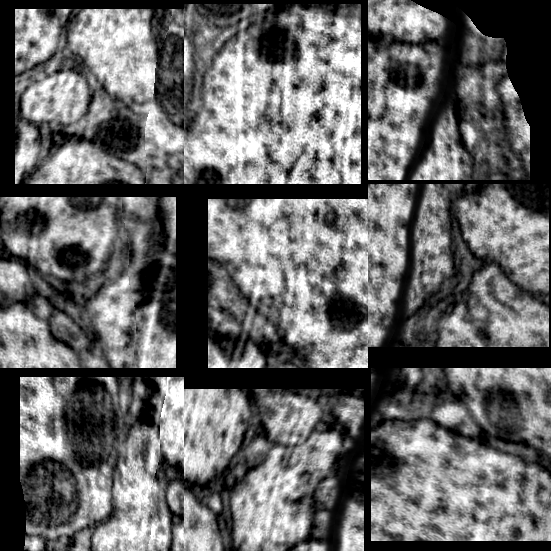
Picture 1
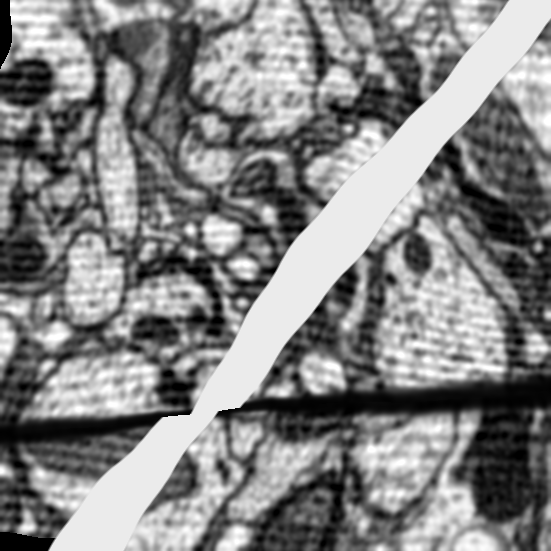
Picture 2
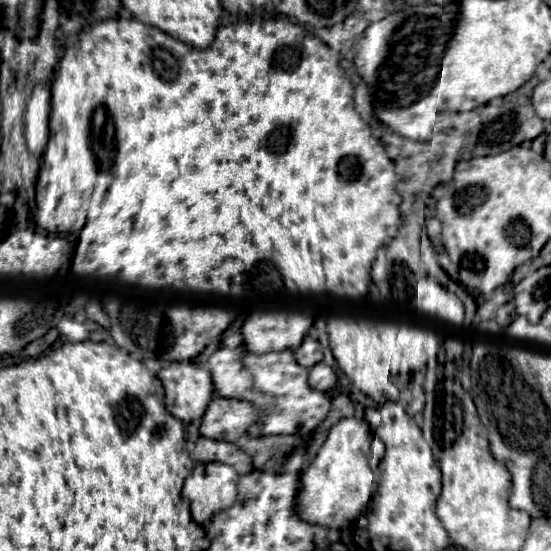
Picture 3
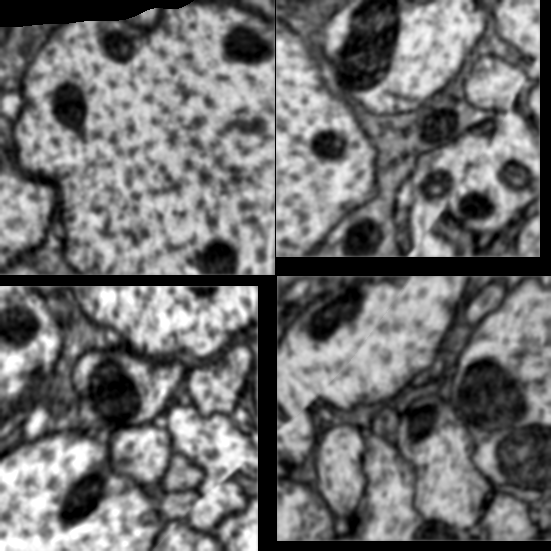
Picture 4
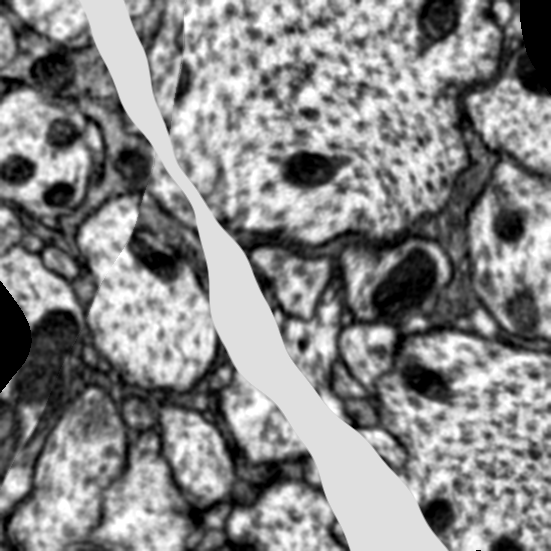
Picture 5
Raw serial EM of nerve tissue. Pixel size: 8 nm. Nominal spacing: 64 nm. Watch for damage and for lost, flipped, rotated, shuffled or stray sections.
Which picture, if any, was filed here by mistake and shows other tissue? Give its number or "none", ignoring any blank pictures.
2

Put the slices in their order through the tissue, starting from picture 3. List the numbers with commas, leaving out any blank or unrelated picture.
3, 4, 5, 1

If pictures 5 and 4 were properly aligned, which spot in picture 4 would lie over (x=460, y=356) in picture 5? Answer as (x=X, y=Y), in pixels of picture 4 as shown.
(x=47, y=467)

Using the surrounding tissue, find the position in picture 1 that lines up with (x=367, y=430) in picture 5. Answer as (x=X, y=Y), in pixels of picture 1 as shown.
(x=317, y=544)

